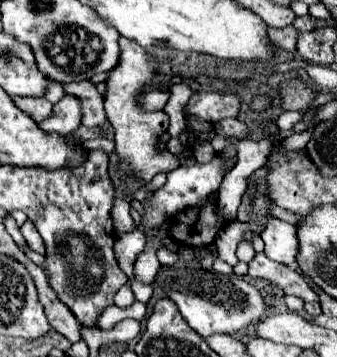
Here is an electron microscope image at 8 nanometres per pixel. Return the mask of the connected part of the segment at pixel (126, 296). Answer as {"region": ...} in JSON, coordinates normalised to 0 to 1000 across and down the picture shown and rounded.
{"region":[[[371,796],[371,801],[347,818],[347,857],[353,857],[353,863],[383,863],[395,846],[401,846],[395,812],[389,812],[383,796]]]}

